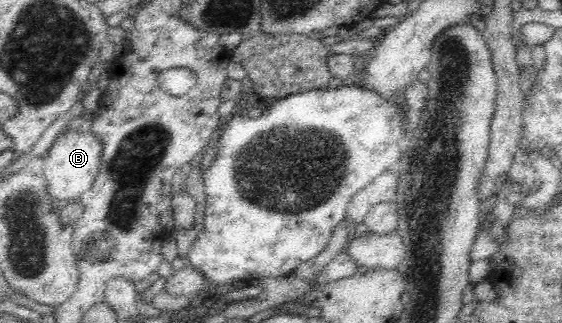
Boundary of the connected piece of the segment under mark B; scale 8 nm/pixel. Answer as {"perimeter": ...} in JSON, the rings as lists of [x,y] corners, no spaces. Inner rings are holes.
{"perimeter":[[[66,128],[45,155],[43,179],[47,183],[47,193],[51,201],[58,200],[73,204],[91,188],[101,162],[102,143],[91,132],[73,132]]]}

